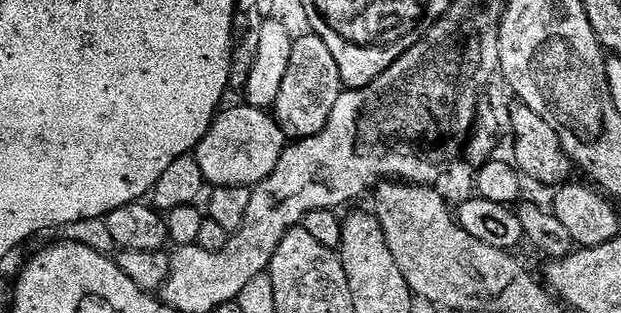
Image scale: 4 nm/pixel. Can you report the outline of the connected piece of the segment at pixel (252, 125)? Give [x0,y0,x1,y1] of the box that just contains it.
[194,105,286,187]

